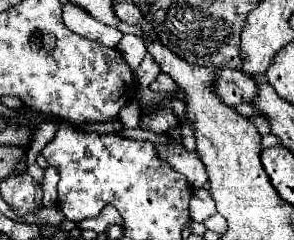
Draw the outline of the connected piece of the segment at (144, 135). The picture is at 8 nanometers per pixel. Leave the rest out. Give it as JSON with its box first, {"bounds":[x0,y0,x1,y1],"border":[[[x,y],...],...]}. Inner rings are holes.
{"bounds":[120,128,208,188],"border":[[[134,128],[134,130],[124,130],[120,136],[154,142],[160,158],[164,158],[174,170],[184,174],[192,188],[200,188],[208,180],[208,174],[206,174],[202,162],[198,160],[198,154],[188,152],[182,144],[172,144],[164,134],[156,134],[152,130],[144,130],[144,128]]]}

